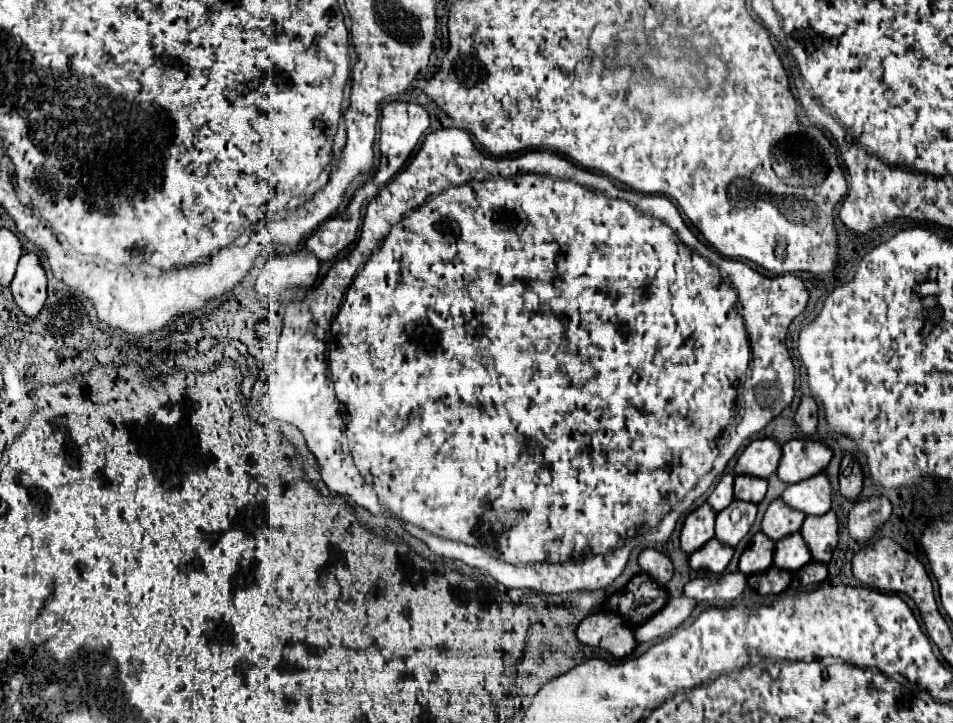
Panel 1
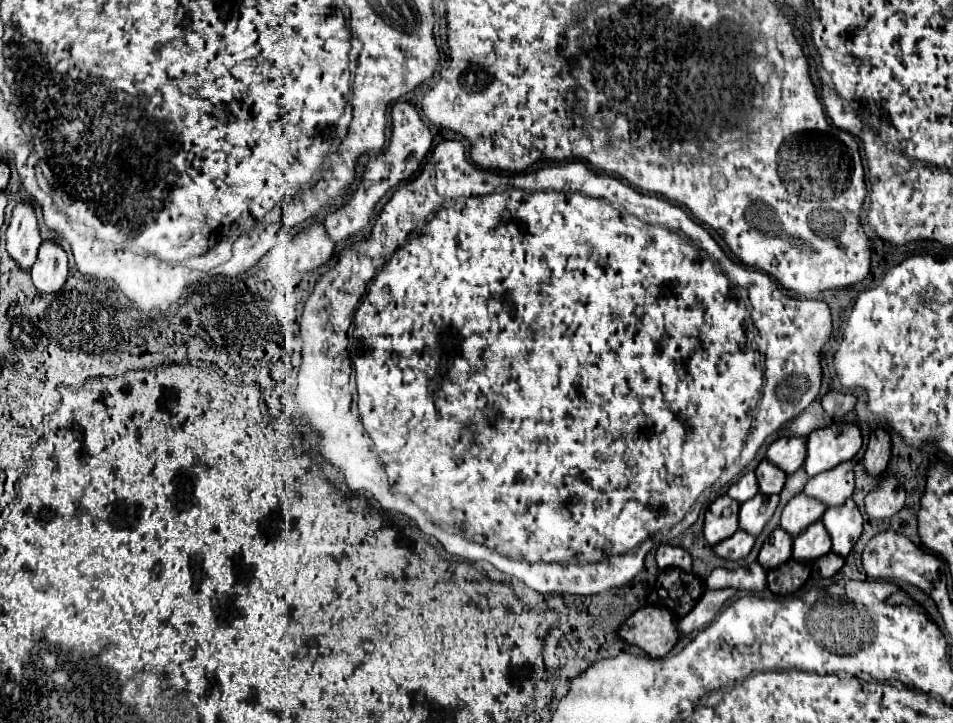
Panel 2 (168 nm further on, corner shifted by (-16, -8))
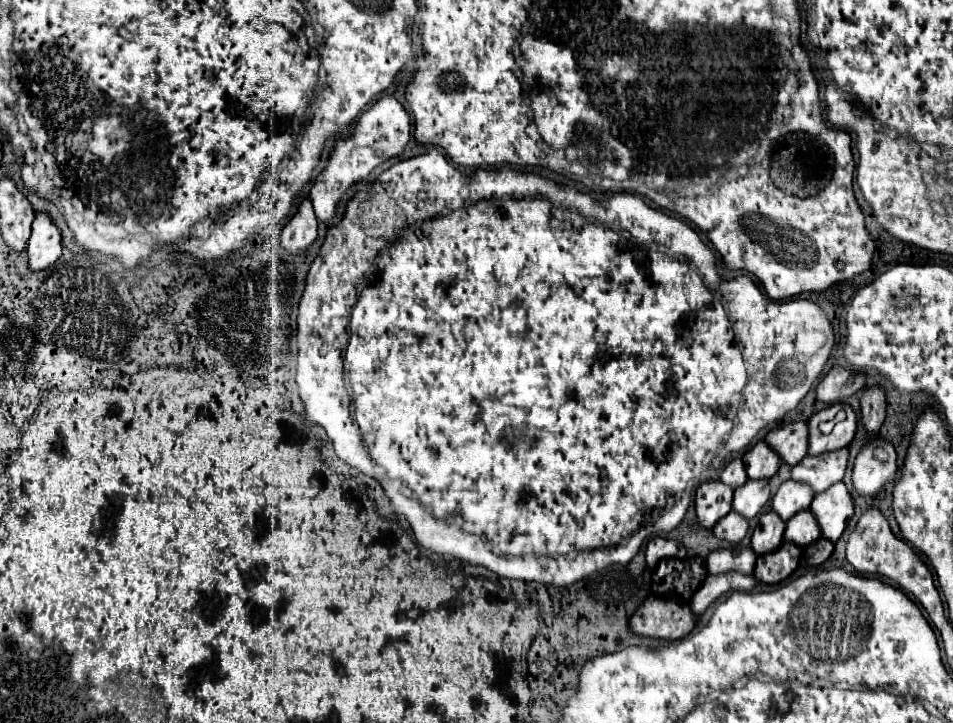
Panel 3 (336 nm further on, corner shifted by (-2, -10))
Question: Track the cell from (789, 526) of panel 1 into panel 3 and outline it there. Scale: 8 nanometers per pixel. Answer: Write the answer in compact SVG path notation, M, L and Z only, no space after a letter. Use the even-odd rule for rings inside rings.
M786 480L780 484L776 496L772 498L772 508L782 520L790 520L796 512L810 508L810 502L814 498L814 490L796 480Z

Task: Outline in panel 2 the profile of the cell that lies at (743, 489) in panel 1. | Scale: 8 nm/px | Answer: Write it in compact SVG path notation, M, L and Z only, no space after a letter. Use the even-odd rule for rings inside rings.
M762 460L760 466L756 468L756 478L758 478L760 494L772 496L772 494L780 494L782 492L786 474L780 468L772 466L768 460Z

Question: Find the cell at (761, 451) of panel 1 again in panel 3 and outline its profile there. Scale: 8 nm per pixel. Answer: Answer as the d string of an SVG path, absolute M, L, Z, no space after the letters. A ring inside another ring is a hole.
M792 422L778 426L766 434L766 442L780 454L780 458L794 466L808 454L808 424Z

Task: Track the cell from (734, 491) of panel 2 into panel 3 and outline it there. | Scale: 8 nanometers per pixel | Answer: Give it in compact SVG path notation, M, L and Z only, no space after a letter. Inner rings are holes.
M732 458L732 460L724 466L720 480L722 480L722 482L726 482L728 486L732 486L732 488L742 486L742 482L746 482L746 480L748 480L742 458Z

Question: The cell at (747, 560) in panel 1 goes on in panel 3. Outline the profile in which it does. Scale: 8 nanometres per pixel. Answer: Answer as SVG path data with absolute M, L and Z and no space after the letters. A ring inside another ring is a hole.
M774 510L762 512L758 516L758 526L752 534L752 548L756 554L766 554L776 550L784 538L784 520L774 514Z

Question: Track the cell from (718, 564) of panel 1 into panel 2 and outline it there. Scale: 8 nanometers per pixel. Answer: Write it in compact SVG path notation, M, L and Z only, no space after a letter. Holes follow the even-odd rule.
M736 532L734 536L730 536L728 540L722 540L720 544L716 544L712 550L716 556L720 556L726 562L738 562L742 558L746 558L754 546L754 536L748 536L746 532Z

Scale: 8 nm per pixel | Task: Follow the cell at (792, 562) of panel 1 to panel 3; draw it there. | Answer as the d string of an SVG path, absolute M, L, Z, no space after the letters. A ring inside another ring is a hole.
M810 510L798 512L794 514L788 522L786 522L786 530L784 530L784 540L786 542L794 542L798 546L808 546L810 542L816 542L816 538L820 538L820 526L818 520L814 518L814 514Z

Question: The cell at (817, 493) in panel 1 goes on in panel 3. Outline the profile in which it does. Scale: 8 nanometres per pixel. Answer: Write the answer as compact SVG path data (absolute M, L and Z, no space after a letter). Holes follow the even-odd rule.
M840 448L818 456L806 454L798 464L792 466L792 478L796 482L806 482L814 488L814 492L820 492L844 478L846 464L848 448Z

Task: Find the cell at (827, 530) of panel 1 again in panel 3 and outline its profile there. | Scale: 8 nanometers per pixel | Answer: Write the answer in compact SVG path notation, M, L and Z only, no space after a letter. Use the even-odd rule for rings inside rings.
M836 482L828 490L818 492L814 496L810 510L814 512L814 516L822 528L822 536L836 542L842 536L850 516L854 514L854 500L852 500L852 494L846 488L846 484Z

